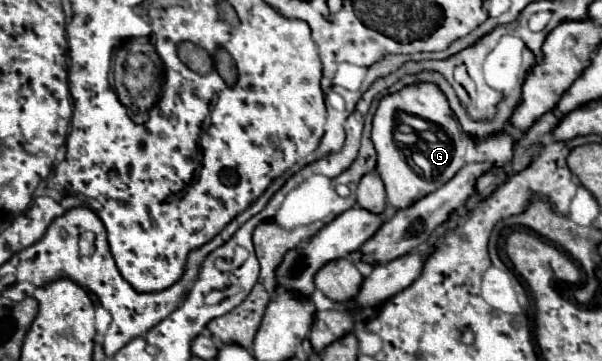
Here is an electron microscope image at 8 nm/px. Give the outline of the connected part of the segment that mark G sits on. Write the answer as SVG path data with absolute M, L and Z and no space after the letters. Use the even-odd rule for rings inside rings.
M415 82L381 98L373 116L377 172L387 190L387 204L405 208L451 180L463 166L467 142L447 96L433 82ZM405 142L413 148L405 148Z

